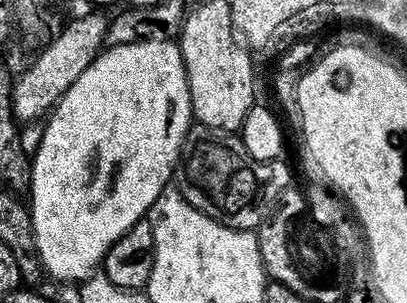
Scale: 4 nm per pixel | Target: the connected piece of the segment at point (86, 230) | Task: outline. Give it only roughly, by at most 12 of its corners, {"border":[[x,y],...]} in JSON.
{"border":[[175,41],[108,46],[30,158],[43,273],[83,283],[174,178]]}

